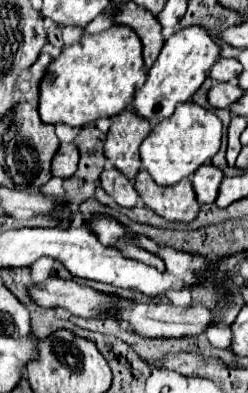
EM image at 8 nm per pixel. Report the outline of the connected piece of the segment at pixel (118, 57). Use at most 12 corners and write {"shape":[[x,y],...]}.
{"shape":[[127,26],[83,34],[39,84],[43,124],[83,128],[145,84]]}

